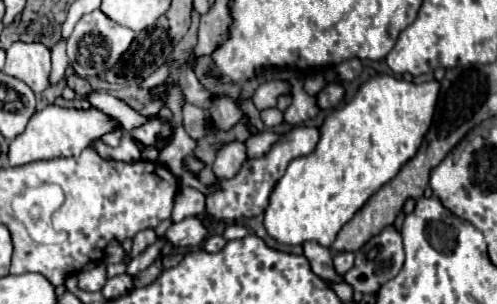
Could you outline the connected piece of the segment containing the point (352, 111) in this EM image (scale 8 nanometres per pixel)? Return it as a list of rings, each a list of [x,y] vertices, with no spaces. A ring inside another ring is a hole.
[[[377,75],[363,83],[343,109],[325,119],[315,151],[289,163],[265,209],[267,233],[283,245],[315,241],[331,247],[341,227],[367,199],[415,157],[433,121],[437,93],[437,81],[415,85],[391,75]]]

